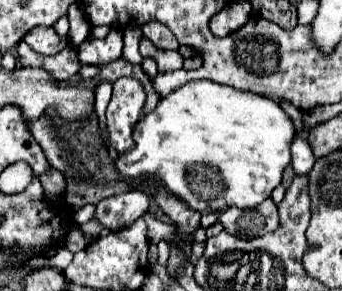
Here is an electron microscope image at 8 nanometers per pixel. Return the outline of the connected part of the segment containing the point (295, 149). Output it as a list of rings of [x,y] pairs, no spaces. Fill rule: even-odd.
[[[299,137],[293,139],[293,143],[291,143],[291,155],[293,155],[291,165],[293,165],[295,175],[305,175],[305,173],[311,171],[313,163],[315,163],[315,157],[313,157],[311,147],[309,147],[307,141],[303,141]]]

